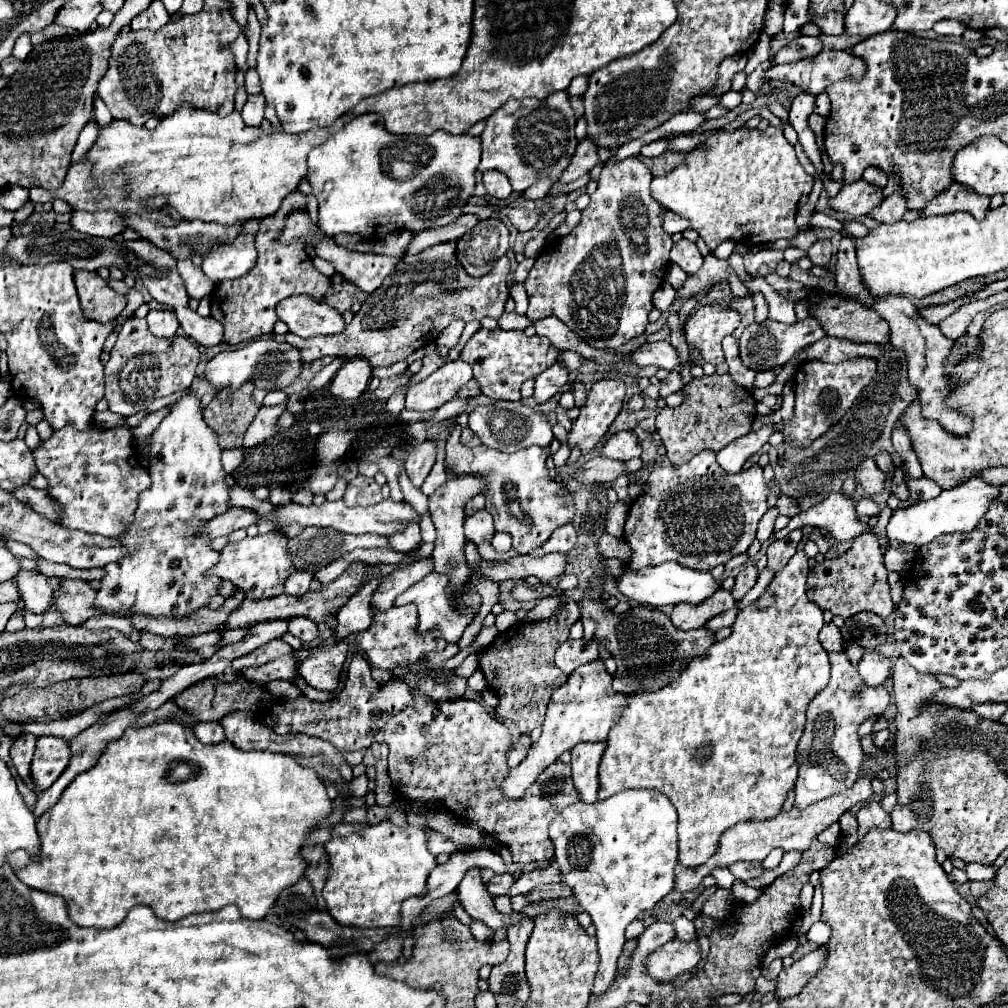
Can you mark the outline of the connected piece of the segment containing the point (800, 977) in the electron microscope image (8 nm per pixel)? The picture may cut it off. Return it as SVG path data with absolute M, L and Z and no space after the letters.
M818 947L812 953L804 955L802 959L794 961L792 967L782 969L780 975L776 977L776 993L774 993L776 999L788 999L792 995L798 995L802 987L808 983L808 979L818 973L820 965L824 965L822 963L824 959L826 959L826 951Z

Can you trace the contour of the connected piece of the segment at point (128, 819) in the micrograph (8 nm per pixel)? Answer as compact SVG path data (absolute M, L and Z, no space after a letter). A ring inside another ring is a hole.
M164 721L158 725L148 725L148 727L130 727L126 729L124 737L118 741L112 741L98 763L90 769L80 773L68 789L62 793L58 803L44 813L44 817L38 819L38 835L42 841L42 849L38 857L30 857L26 851L14 851L10 855L10 865L18 879L38 891L44 893L54 893L60 895L66 905L68 905L68 915L70 919L80 925L80 927L96 927L96 929L106 929L106 927L116 927L122 923L122 919L128 915L128 911L136 905L148 905L158 919L164 921L176 921L192 913L202 913L202 911L218 911L226 905L236 905L244 917L248 919L264 919L266 913L272 909L276 903L278 895L292 887L306 871L306 861L300 855L300 849L304 847L304 837L332 813L332 801L326 795L326 785L318 779L314 769L304 769L298 765L294 757L282 755L282 753L270 753L270 751L242 751L236 749L230 741L222 741L218 745L202 745L196 741L194 733L190 727L176 723L176 721ZM186 763L190 767L190 777L182 779L176 769Z

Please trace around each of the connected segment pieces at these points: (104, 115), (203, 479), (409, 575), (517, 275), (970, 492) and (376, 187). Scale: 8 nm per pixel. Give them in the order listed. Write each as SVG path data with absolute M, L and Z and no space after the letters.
M99 96L95 97L92 114L96 121L102 126L108 125L114 120L110 111L107 109L105 103L102 101L102 99L100 99Z
M188 393L178 401L174 401L172 405L168 405L168 413L162 419L160 427L152 433L148 445L150 445L148 471L152 477L152 487L140 493L136 523L130 525L130 529L120 535L120 541L128 541L128 545L132 545L132 555L124 557L124 561L104 567L108 575L102 579L102 587L98 589L96 597L96 607L102 609L106 615L124 617L132 613L144 613L150 617L158 615L180 617L208 605L208 599L212 595L218 595L220 579L204 575L204 571L216 565L218 551L210 549L210 539L200 537L196 529L200 529L204 521L210 521L212 517L224 513L230 507L230 497L228 485L224 481L226 471L222 469L220 463L222 449L218 445L218 435L206 425L202 417L200 397Z
M420 559L414 565L406 567L406 569L398 569L392 575L384 577L384 581L378 585L378 589L372 595L370 607L378 609L378 611L386 611L392 607L392 601L404 593L404 589L408 589L412 583L420 581L420 577L424 577L426 573L432 571L432 559Z
M525 258L522 262L520 262L514 272L513 284L518 282L523 283L528 277L528 274L532 269L534 263L535 260L532 258Z
M974 477L964 485L942 491L938 497L928 501L918 501L906 509L894 511L888 523L888 539L896 539L900 543L916 543L924 545L934 541L938 535L956 533L956 531L972 531L976 523L986 515L990 503L1000 495L1000 485L990 485L982 477Z
M360 115L344 125L336 137L314 147L308 155L308 181L318 199L318 227L326 235L362 235L366 239L382 237L398 229L420 233L426 229L438 229L456 221L474 195L476 171L480 165L480 137L448 135L436 131L428 137L392 135L384 129L384 123L376 115Z

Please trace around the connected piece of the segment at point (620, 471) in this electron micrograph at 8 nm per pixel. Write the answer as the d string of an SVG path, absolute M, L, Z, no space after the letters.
M594 457L582 467L578 467L574 477L580 483L612 483L620 475L628 475L624 461L616 461L608 457Z

